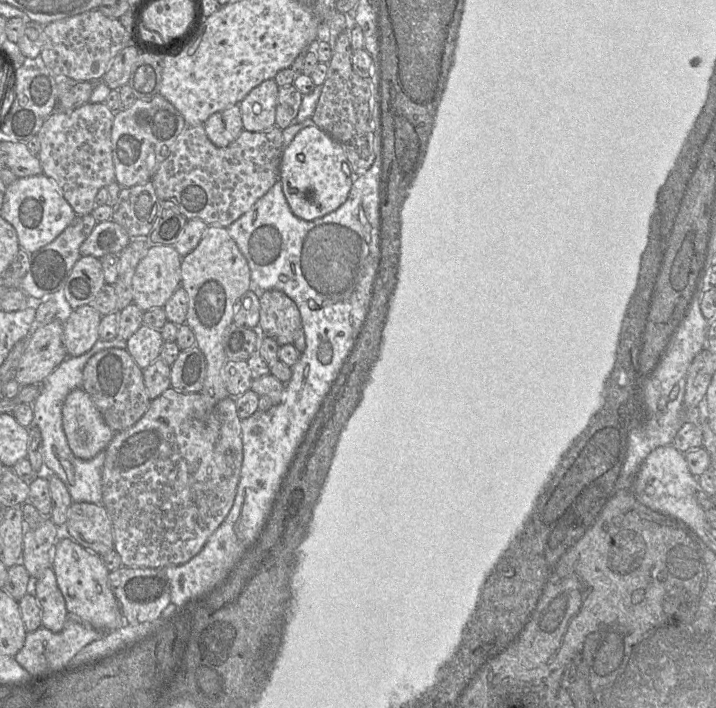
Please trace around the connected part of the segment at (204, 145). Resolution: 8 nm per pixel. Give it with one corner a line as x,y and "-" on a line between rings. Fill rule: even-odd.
203,125
197,126
187,126
183,132
179,135
177,142
168,155
168,157
161,163
157,172
152,177
151,182
155,188
156,194
158,198
163,202
164,208
176,208
187,220
193,218
199,218
204,221
209,226
214,227
224,227
227,228
233,222
235,222
240,216
246,213
248,210
252,208
252,206
264,196
270,188
276,183
279,179
279,168
280,168
280,161
282,152
284,151
284,144
283,144
283,130
274,126
267,131
262,132
250,132
243,130
238,138
233,141
229,146
224,148
216,147
208,138
205,128

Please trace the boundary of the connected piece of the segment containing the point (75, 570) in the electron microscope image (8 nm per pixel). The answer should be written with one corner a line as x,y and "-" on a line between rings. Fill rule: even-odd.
61,534
53,550
52,568
65,599
69,618
78,619
100,631
114,631
124,625
119,602
109,586
110,572
101,556

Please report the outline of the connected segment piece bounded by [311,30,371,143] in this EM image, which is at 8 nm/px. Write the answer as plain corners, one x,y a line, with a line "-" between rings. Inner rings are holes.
343,30
336,39
332,57
328,62
327,75
321,85
321,94
311,117
314,125
339,143
349,142
371,126
370,78
362,78
353,70
351,31

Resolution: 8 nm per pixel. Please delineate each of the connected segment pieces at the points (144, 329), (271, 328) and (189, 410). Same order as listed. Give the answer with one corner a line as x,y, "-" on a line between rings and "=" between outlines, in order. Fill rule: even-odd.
142,325
127,339
126,350
138,367
144,369
159,359
164,342
159,330
=
271,289
261,292
259,304
260,333
274,339
279,346
293,344
296,332
302,328
296,303
284,292
=
170,387
151,400
148,410
138,422
127,430
116,432
104,452
102,505
112,522
114,549
121,557
122,566
165,568
170,565
185,564
203,549
209,537
226,519
234,504
243,462
241,419
237,415
235,398
228,396
222,400
215,400
202,390
197,393
181,393

